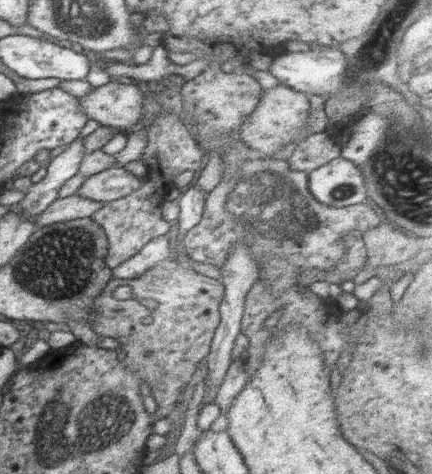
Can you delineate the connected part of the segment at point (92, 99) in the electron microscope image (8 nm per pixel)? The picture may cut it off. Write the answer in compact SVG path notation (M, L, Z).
M109 82L93 88L78 100L90 119L104 127L112 126L128 133L143 118L144 94L142 87Z

